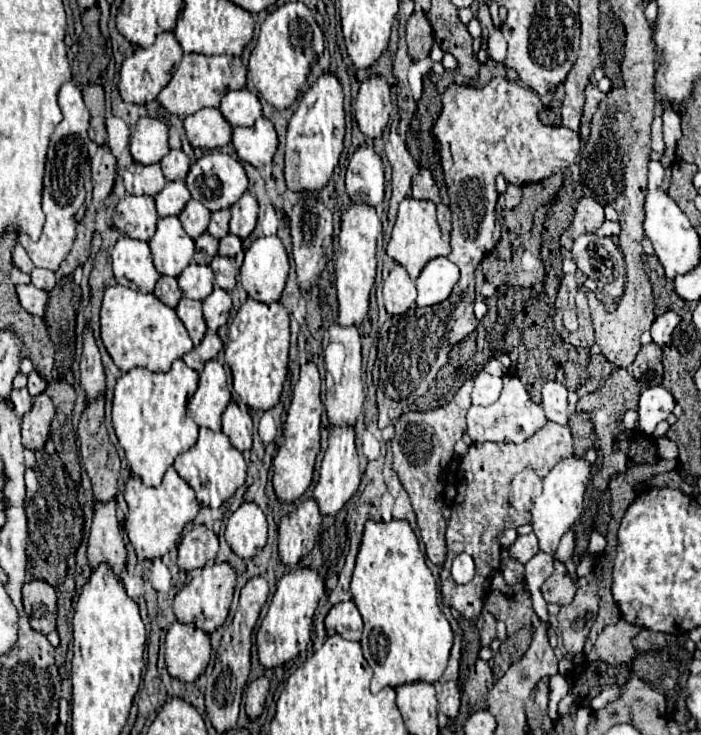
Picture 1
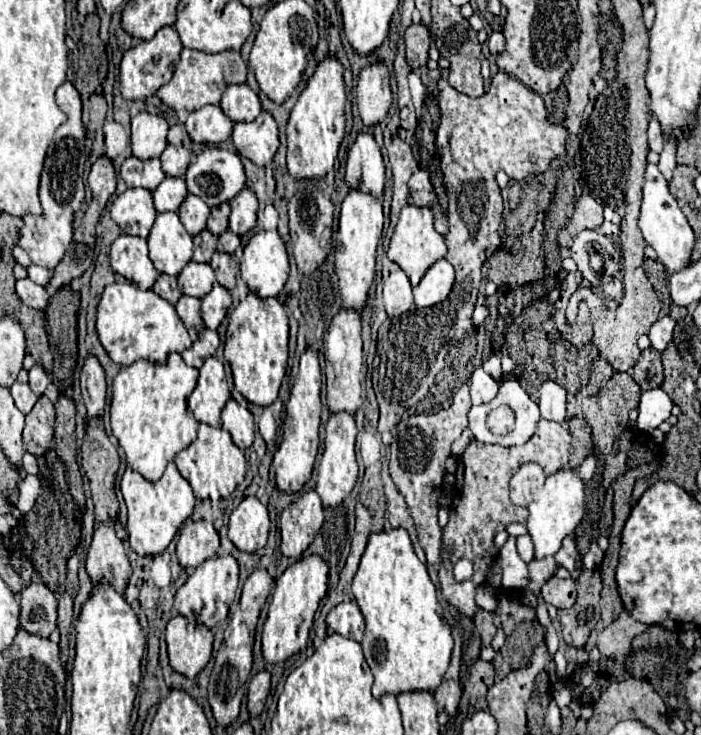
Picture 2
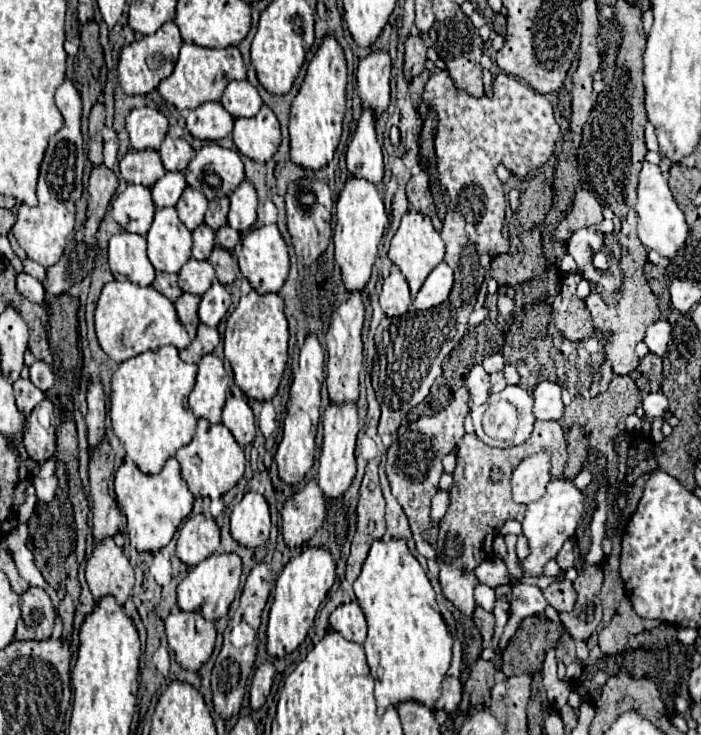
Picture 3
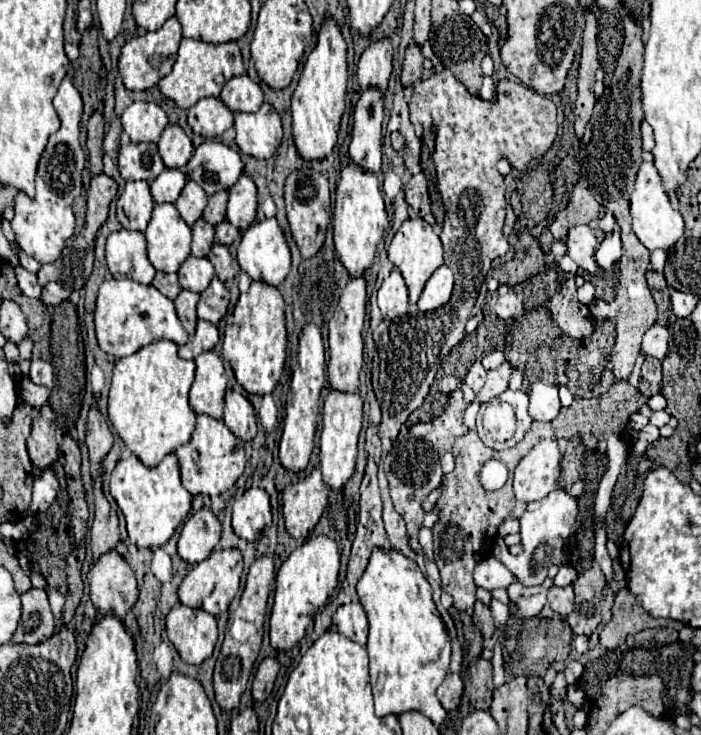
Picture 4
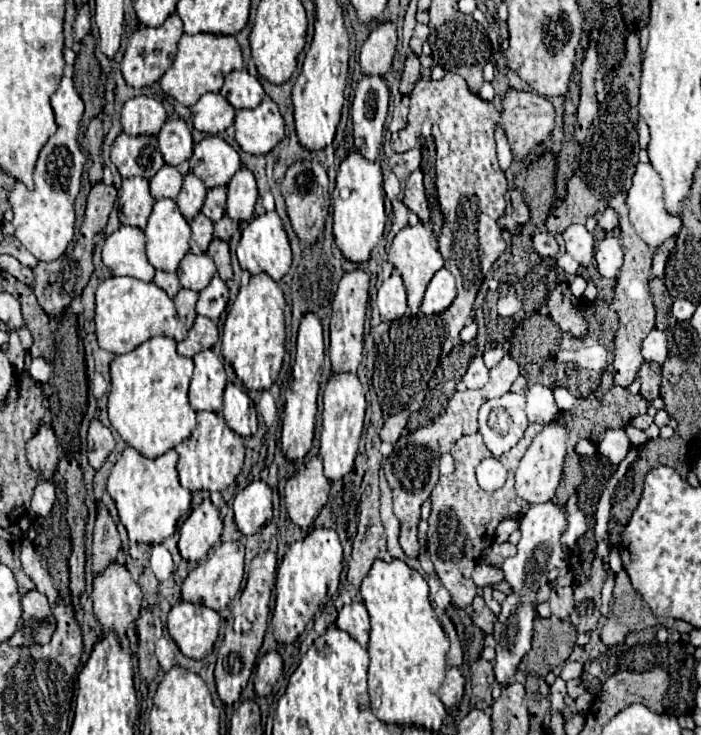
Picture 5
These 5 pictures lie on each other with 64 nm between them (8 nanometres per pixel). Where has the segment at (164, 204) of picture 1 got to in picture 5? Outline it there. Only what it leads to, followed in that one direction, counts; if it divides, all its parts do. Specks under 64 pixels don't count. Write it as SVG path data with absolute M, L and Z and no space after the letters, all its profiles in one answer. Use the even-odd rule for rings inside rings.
M164 164L150 178L150 194L158 198L176 198L182 188L182 172L170 164Z

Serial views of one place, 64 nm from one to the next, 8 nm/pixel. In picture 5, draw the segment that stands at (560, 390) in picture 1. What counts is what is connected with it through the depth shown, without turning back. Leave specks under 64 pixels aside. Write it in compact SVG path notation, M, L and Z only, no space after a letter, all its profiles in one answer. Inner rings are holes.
M534 384L526 390L526 416L530 424L546 424L558 416L550 388Z

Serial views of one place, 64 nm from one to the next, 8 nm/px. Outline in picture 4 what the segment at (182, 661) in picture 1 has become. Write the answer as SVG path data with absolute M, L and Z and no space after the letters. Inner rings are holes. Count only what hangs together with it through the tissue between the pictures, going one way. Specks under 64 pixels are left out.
M176 604L166 616L166 632L180 658L188 664L200 664L212 656L218 640L216 618L202 608Z

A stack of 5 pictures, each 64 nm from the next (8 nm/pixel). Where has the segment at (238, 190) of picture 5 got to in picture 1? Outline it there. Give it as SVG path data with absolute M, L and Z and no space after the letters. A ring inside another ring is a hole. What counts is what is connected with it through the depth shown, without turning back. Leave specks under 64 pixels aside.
M244 192L236 204L232 204L232 220L230 220L230 232L246 238L254 226L258 216L258 202L250 192Z

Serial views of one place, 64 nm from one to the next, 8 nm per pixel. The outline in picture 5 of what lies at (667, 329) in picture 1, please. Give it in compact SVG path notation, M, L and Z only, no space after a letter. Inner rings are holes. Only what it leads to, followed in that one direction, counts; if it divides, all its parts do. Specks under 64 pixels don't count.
M652 330L642 342L642 356L646 362L664 364L668 358L667 334L665 331Z

